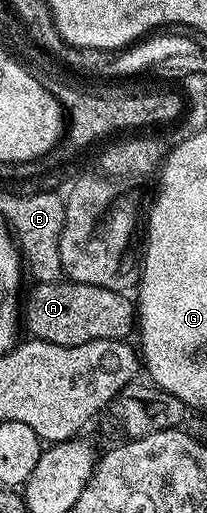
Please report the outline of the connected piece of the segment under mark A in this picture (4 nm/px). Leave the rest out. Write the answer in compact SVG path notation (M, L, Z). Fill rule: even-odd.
M64 279L35 284L33 288L22 309L23 326L33 338L73 347L86 345L86 341L127 340L135 332L138 321L135 300L125 292Z

